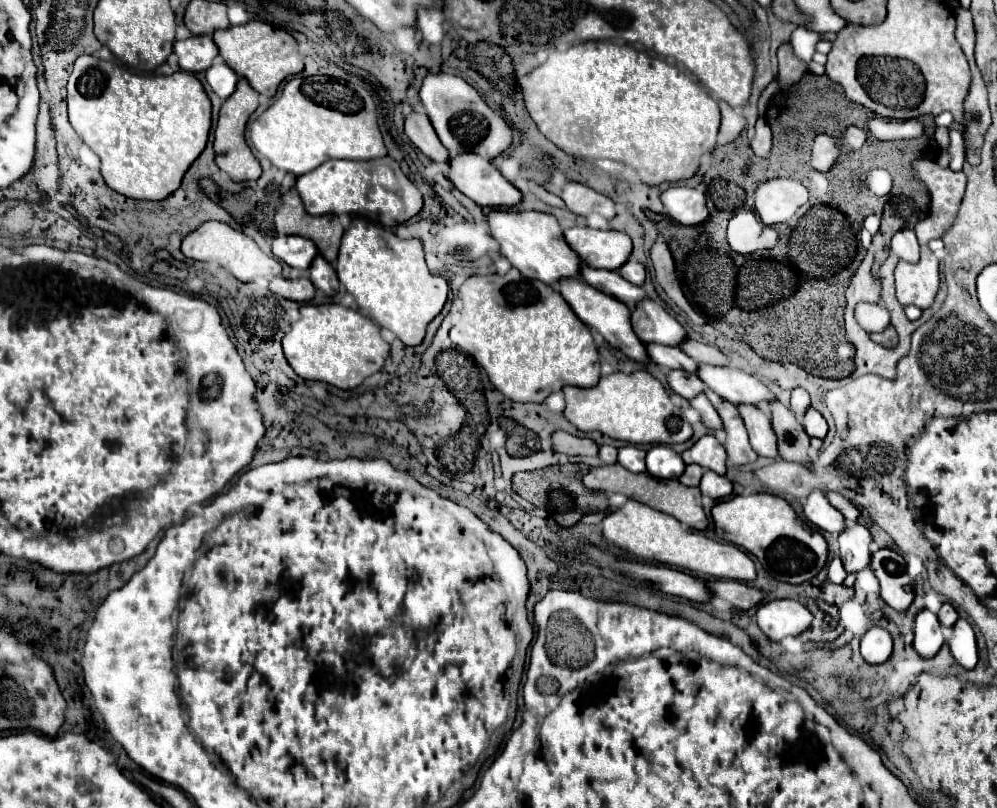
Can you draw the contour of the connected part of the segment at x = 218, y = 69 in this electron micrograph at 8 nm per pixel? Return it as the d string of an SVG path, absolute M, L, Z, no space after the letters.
M217 60L217 62L207 70L207 84L213 88L213 92L215 92L221 100L227 100L227 98L235 92L237 80L239 80L239 76L237 76L227 64L223 64L223 60Z

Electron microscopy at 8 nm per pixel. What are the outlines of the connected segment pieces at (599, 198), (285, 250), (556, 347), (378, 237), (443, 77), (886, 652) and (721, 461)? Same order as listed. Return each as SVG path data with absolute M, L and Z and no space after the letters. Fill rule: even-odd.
M547 182L545 188L553 194L557 194L573 214L589 216L589 214L597 212L597 214L605 216L607 220L611 220L615 216L615 204L611 198L607 198L607 196L603 196L579 182L567 182L561 188Z
M277 236L273 240L273 254L293 268L307 270L317 256L317 248L303 236Z
M511 268L505 276L487 274L467 278L459 288L459 298L463 300L461 320L451 328L449 338L483 366L491 384L509 400L543 402L551 392L559 392L563 386L591 388L599 382L599 354L593 336L557 288L539 284L539 280L525 280L515 268Z
M353 218L351 226L343 234L339 258L335 262L335 270L339 276L339 282L347 288L349 294L353 294L355 302L359 308L371 316L381 328L387 328L397 334L397 338L407 344L407 346L417 346L421 344L425 336L427 324L443 310L445 300L447 300L447 282L439 276L433 276L425 264L423 258L423 242L417 238L411 240L401 240L397 238L391 230L365 220L365 218Z
M447 72L425 76L421 86L421 102L441 144L451 156L457 156L459 152L475 152L487 160L493 160L513 144L513 130L505 122L503 114L489 108L481 94L461 76Z
M871 628L863 638L861 638L861 656L869 664L883 664L893 650L893 642L887 630L883 628Z
M711 434L699 438L681 456L683 456L683 462L685 464L699 464L699 466L703 466L707 470L713 470L717 474L725 474L725 458L727 458L727 452L721 446L721 442L715 436L711 436Z

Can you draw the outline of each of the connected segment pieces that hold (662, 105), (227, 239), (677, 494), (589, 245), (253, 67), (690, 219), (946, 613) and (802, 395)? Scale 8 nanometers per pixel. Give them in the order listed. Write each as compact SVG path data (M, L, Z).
M583 42L565 52L553 52L545 64L523 78L517 78L517 84L529 116L547 140L571 156L623 162L635 168L647 186L679 182L695 176L699 158L715 148L721 118L719 102L722 100L713 100L697 80L681 72L677 66L659 58L649 58L645 52L639 52L629 44Z
M205 222L201 224L195 232L187 234L183 238L181 244L181 252L191 258L191 260L201 260L201 262L217 262L219 266L223 266L225 270L229 270L237 280L241 282L251 282L259 276L267 276L267 274L281 274L281 264L267 256L249 236L245 236L243 232L233 230L231 226L223 224L223 222Z
M611 464L611 466L597 466L591 468L589 474L583 478L583 484L591 490L601 490L601 492L619 492L625 494L627 498L635 498L659 512L665 512L673 518L677 518L681 524L693 528L693 530L705 530L707 528L707 516L703 512L701 506L701 492L699 488L689 488L683 486L679 480L655 480L651 474L643 472L643 474L631 474L627 472L627 468L623 468L621 464Z
M575 226L565 230L565 240L579 254L579 258L591 268L603 268L617 272L631 256L631 238L615 230L593 230L587 226Z
M251 20L241 26L231 26L225 30L217 30L213 34L213 40L219 48L219 54L223 60L243 78L249 80L249 84L265 96L275 96L279 84L293 74L299 74L303 70L303 56L299 54L297 40L283 28L275 28L261 20Z
M687 186L669 188L661 194L661 200L669 210L669 216L685 226L701 224L709 216L705 194L701 194L695 188L687 188Z
M943 604L941 608L939 608L939 612L937 612L937 616L939 616L939 622L941 622L941 626L953 626L955 624L955 620L959 618L959 614L955 612L955 608L951 606L951 604Z
M795 388L791 392L791 412L797 416L797 418L803 418L807 408L809 408L809 394L803 390L803 388Z

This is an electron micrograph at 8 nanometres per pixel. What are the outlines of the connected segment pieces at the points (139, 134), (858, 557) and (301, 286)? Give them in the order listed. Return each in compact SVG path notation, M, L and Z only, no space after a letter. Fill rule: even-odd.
M79 56L67 84L69 122L81 134L83 142L101 158L101 174L105 182L127 198L163 200L181 184L187 168L205 150L211 128L211 102L203 84L189 72L169 76L133 74L123 64L99 60L95 56Z
M847 526L839 534L839 556L847 572L861 572L869 566L871 534L865 526Z
M277 276L271 280L269 290L275 292L277 296L293 300L293 302L307 302L315 294L315 286L311 284L311 280L307 276L301 276L297 280L287 280L283 276Z

